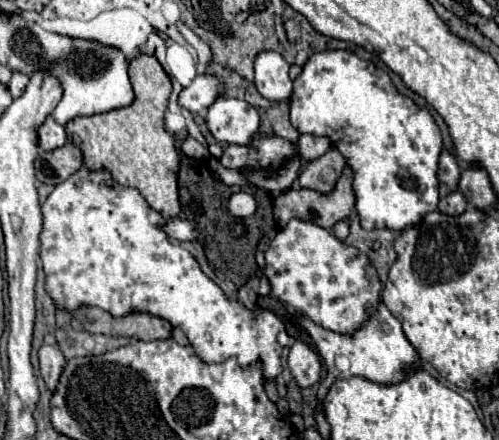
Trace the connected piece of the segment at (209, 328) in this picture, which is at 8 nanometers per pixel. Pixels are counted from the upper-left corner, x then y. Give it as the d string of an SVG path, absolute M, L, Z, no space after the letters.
M82 167L64 183L56 185L54 191L42 205L44 229L40 235L40 259L46 273L46 293L52 297L56 309L66 309L74 313L78 307L100 307L114 317L124 317L130 313L150 313L170 321L174 327L180 327L188 337L190 345L202 361L220 363L230 357L238 359L240 367L262 359L264 379L274 379L280 367L282 347L278 345L277 336L285 326L272 311L262 307L246 309L242 303L234 303L226 293L202 273L198 261L182 247L170 243L170 237L162 229L166 219L154 211L138 189L118 185L108 169L92 171Z

